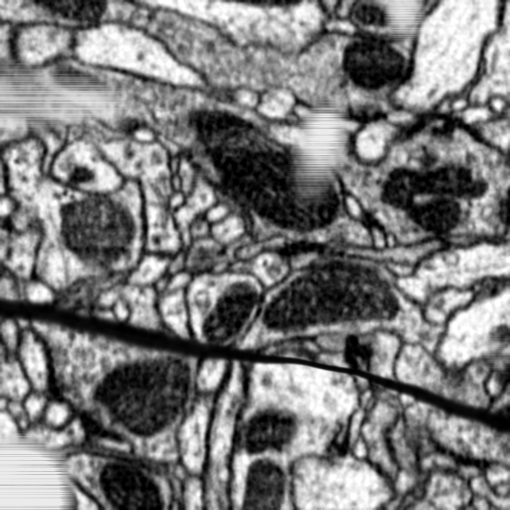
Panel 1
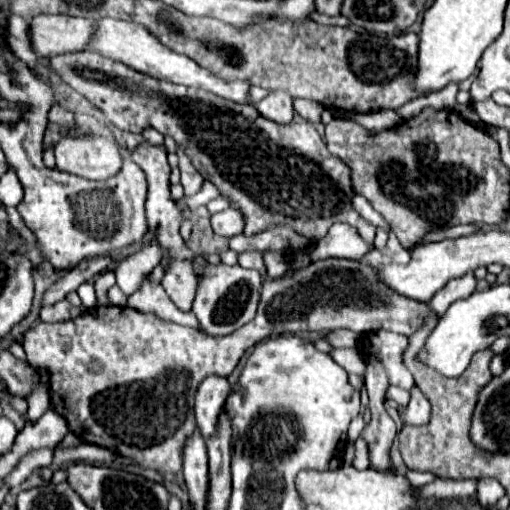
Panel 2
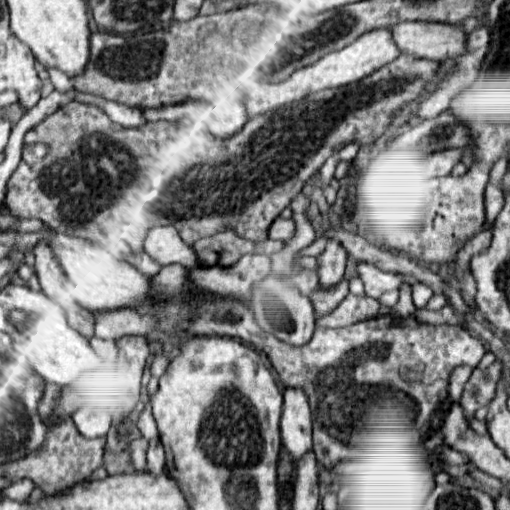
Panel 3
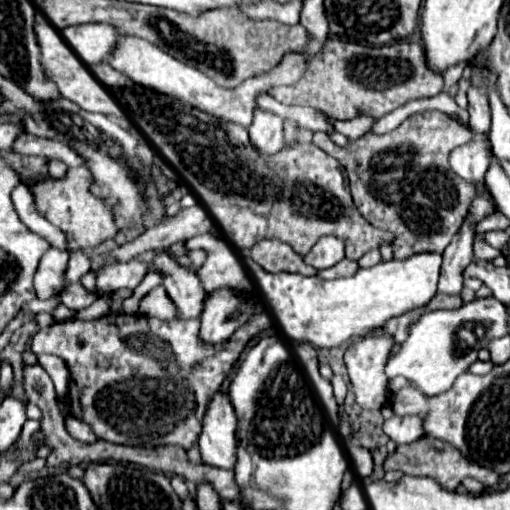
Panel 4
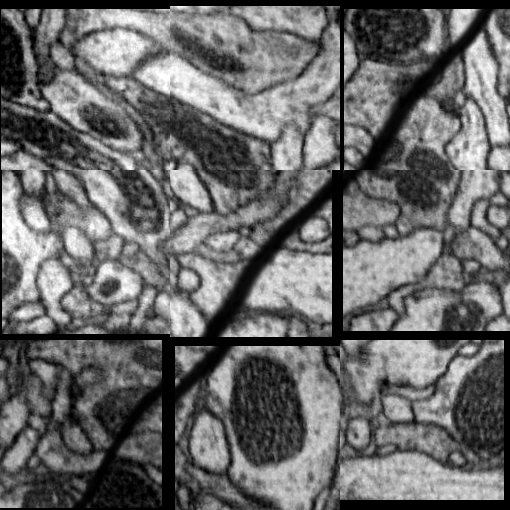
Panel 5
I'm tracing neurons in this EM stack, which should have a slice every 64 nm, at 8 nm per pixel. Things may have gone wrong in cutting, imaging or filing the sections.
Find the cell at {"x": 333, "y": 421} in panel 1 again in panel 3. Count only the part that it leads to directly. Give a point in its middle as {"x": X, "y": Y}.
{"x": 217, "y": 411}

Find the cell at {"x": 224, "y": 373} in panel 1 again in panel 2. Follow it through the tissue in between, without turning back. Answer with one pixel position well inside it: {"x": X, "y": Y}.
{"x": 211, "y": 395}

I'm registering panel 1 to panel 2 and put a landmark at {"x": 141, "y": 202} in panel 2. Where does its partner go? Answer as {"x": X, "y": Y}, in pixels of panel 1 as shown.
{"x": 138, "y": 215}

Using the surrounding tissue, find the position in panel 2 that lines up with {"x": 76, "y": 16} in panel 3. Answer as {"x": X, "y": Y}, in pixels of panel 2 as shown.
{"x": 436, "y": 20}

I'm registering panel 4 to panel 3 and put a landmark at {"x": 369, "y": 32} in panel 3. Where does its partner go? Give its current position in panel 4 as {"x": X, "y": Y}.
{"x": 129, "y": 33}

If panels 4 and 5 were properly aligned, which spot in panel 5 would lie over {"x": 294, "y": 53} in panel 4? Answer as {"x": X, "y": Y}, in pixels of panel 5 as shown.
{"x": 321, "y": 65}

